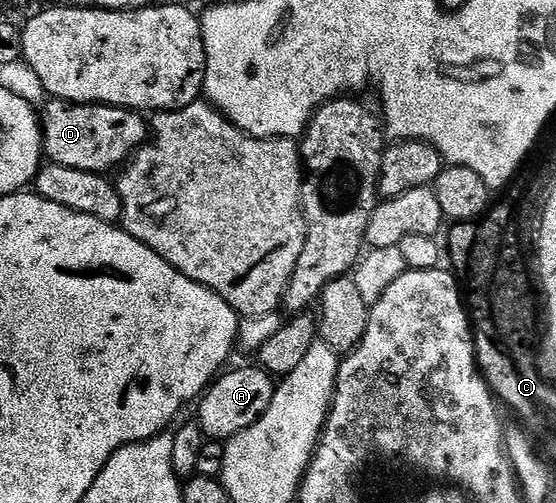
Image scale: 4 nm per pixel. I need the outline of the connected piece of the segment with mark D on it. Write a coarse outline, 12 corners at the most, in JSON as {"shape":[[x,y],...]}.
{"shape":[[42,107],[42,151],[96,175],[123,168],[149,138],[127,107]]}

